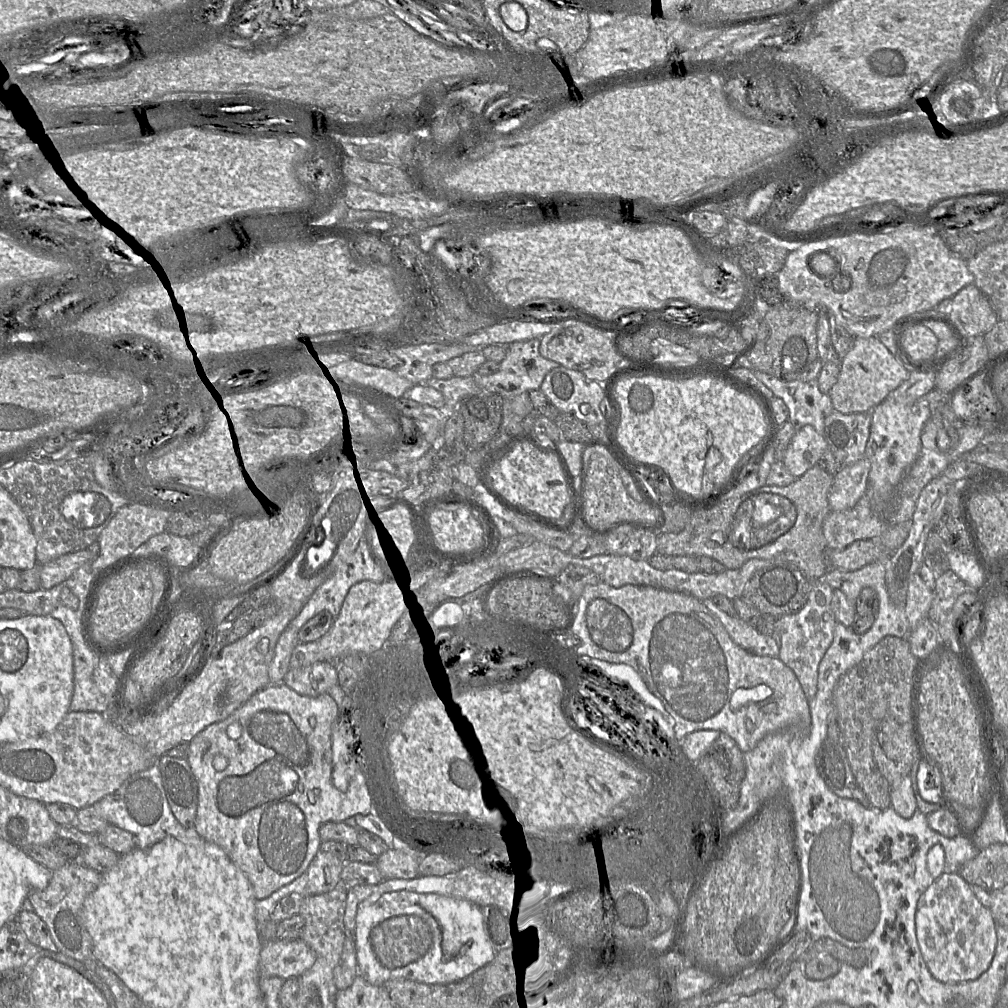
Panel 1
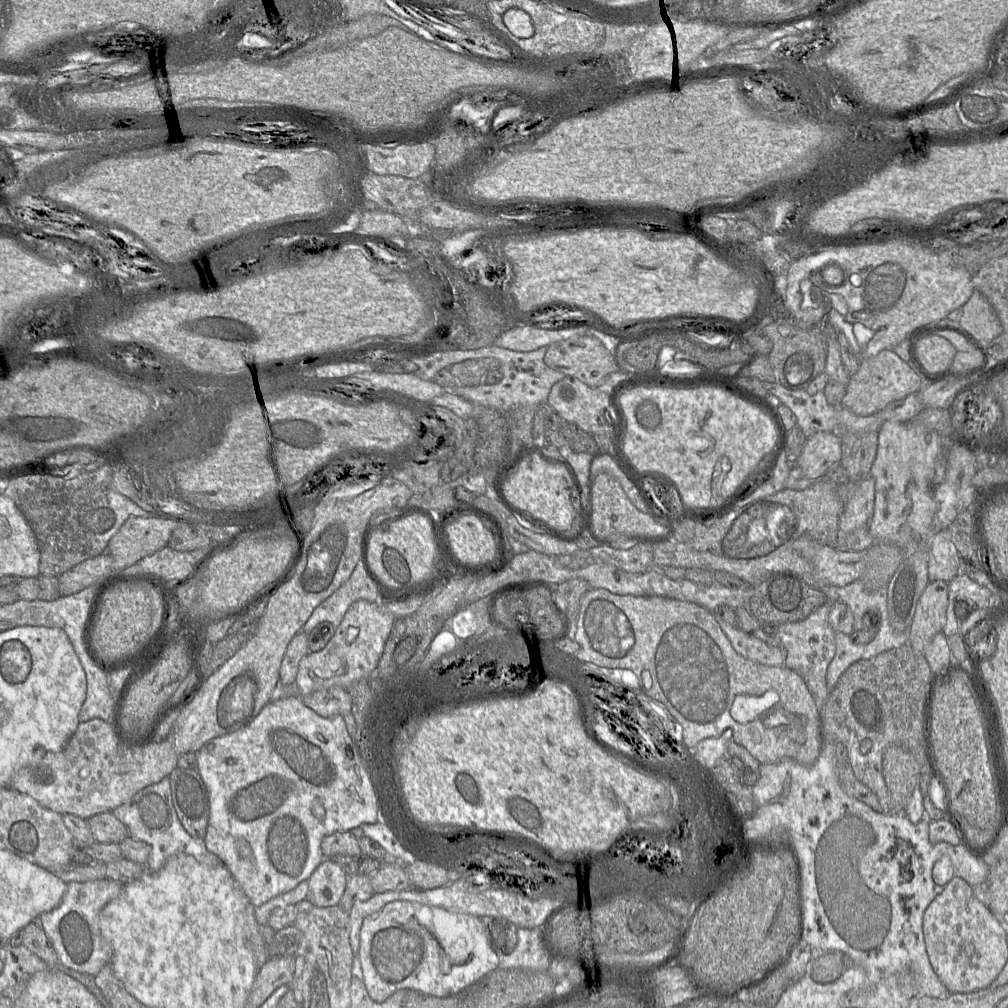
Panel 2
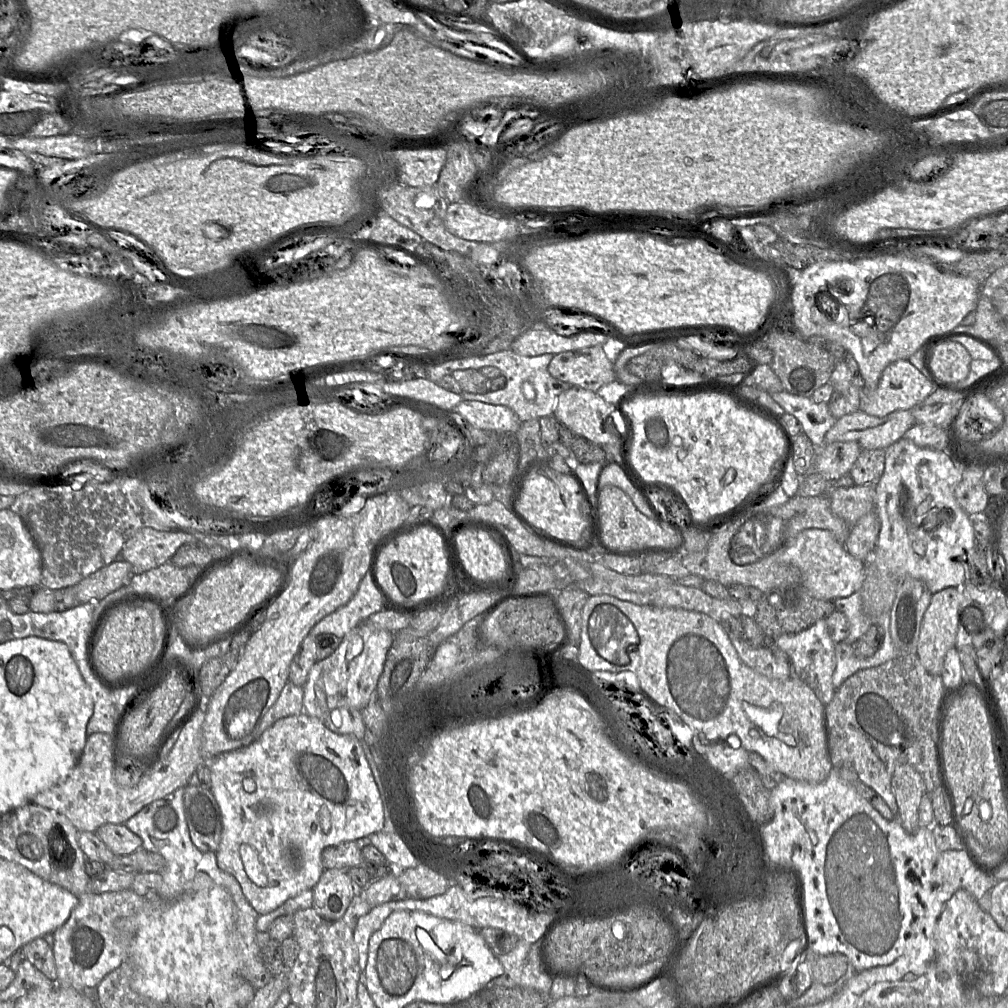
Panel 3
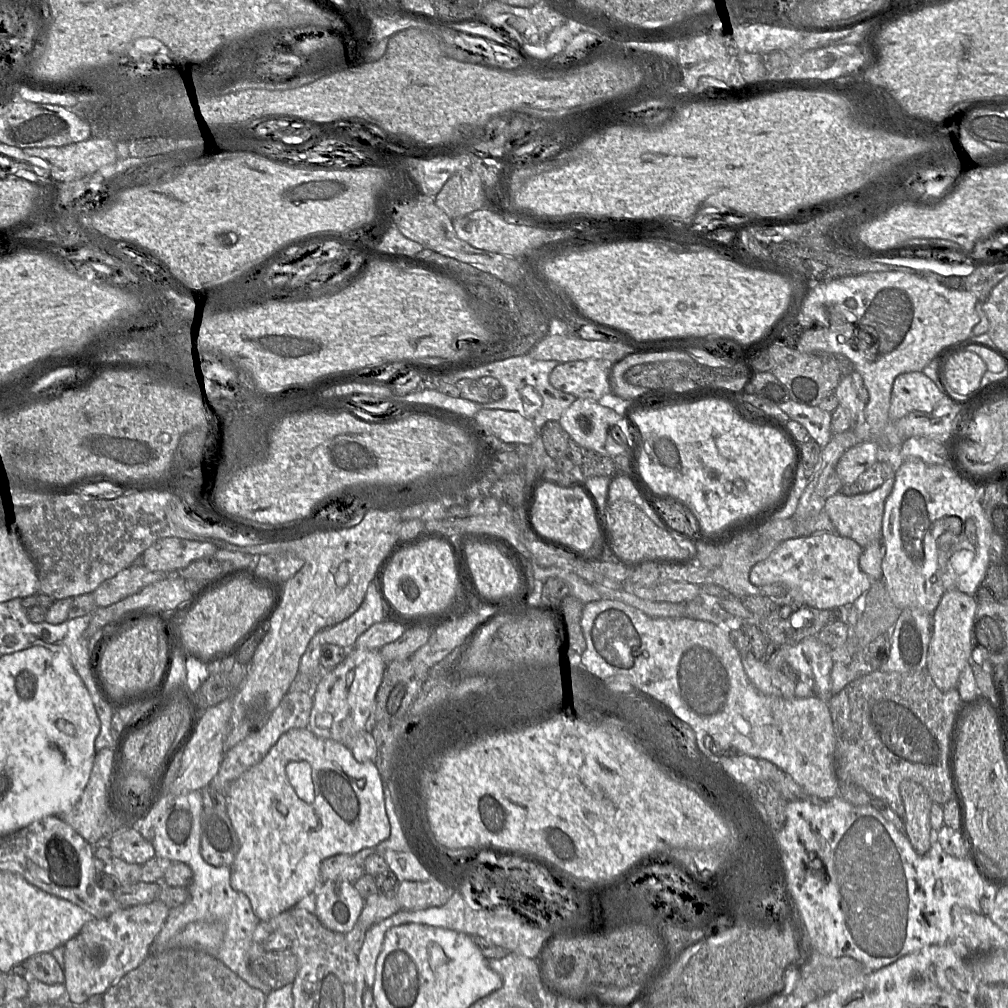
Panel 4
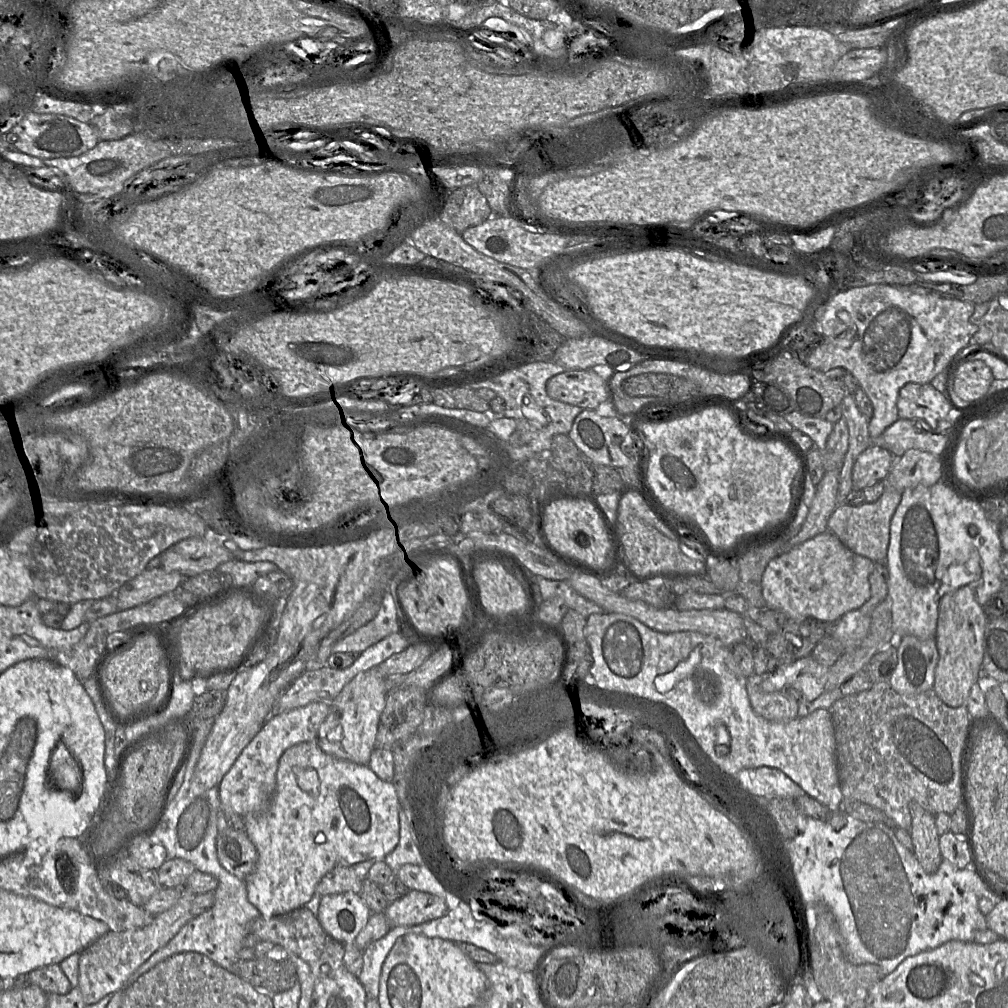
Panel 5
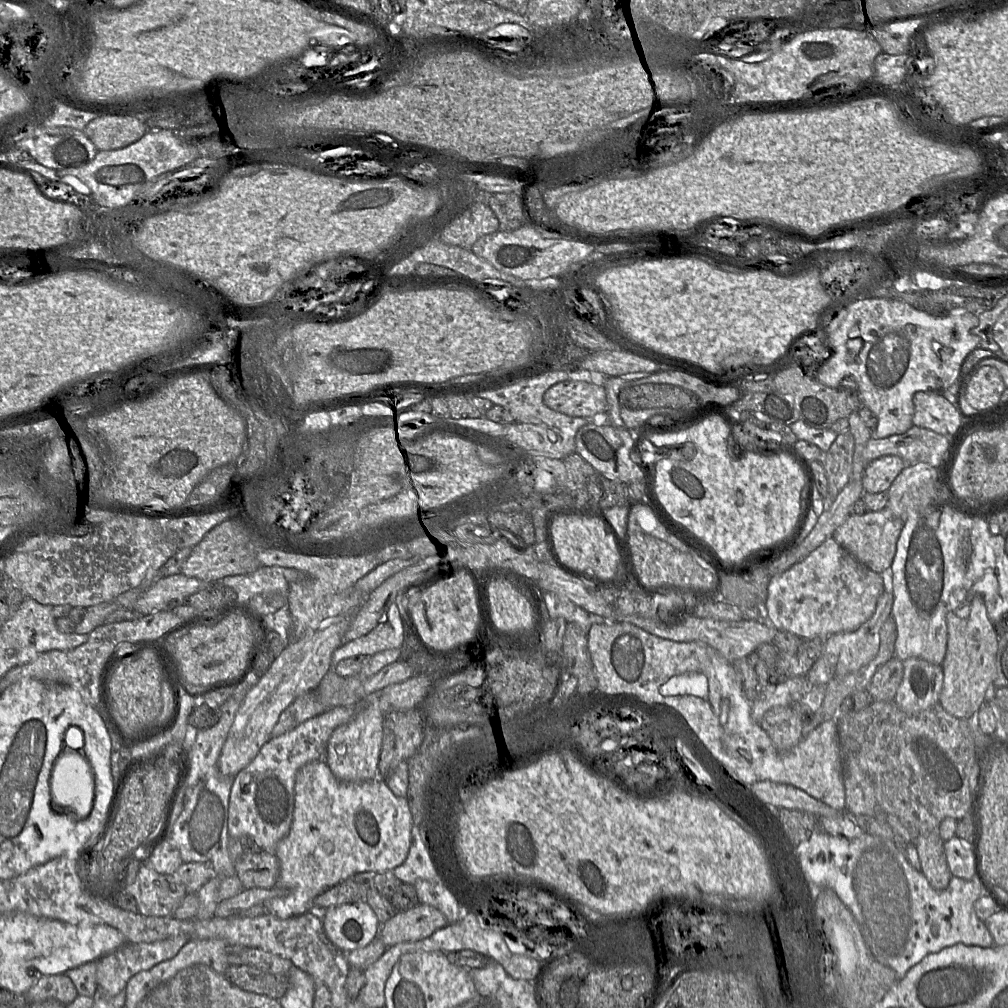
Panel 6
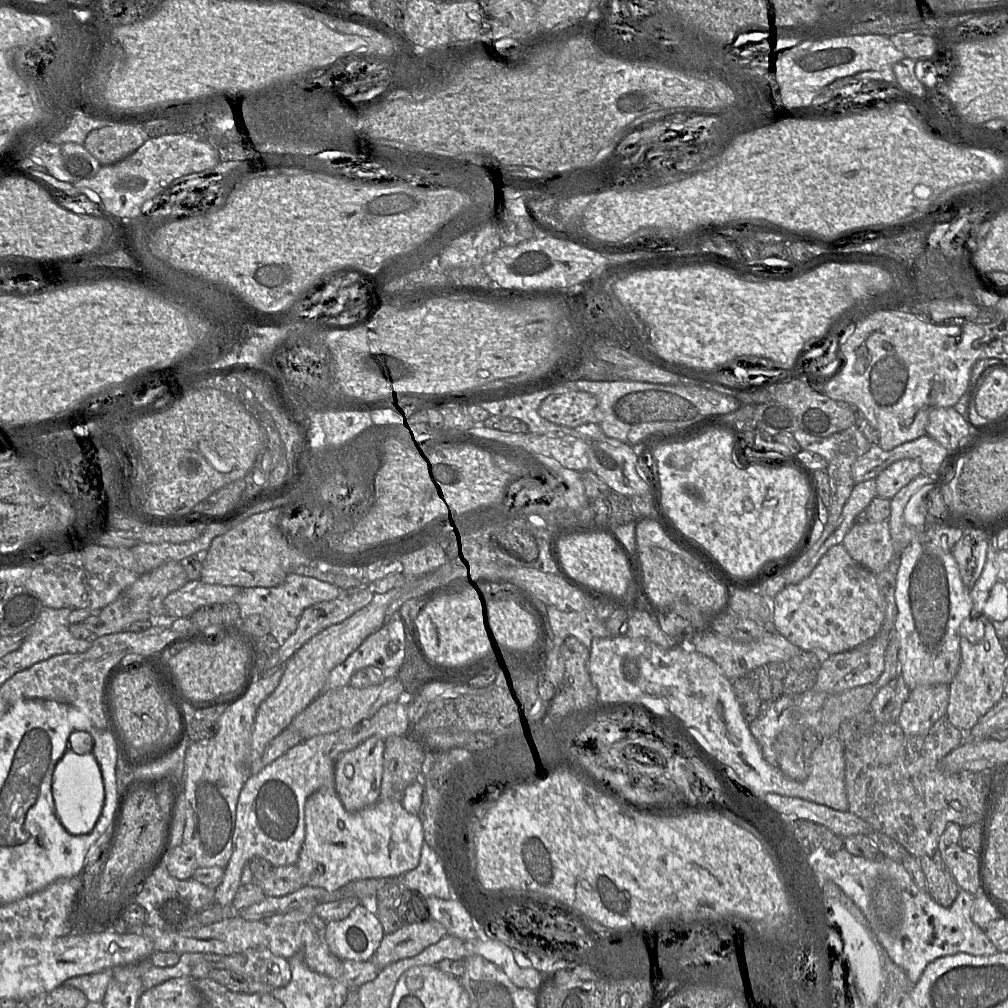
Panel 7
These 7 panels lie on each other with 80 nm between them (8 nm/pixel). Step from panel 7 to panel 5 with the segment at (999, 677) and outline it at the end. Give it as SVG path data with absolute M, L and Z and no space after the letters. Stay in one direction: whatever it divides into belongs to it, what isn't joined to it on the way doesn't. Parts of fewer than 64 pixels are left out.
M959 588L942 598L936 630L938 662L934 687L938 697L950 707L965 706L971 687L981 677L984 657L984 633L988 621L973 588Z

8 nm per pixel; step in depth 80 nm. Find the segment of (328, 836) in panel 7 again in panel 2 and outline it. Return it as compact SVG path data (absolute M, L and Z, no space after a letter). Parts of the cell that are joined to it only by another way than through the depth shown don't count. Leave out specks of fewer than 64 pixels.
M298 695L271 700L244 728L208 741L196 752L196 766L207 788L210 804L209 823L203 839L204 844L228 868L254 907L261 906L278 895L294 889L300 882L308 880L324 859L321 850L324 837L335 832L351 831L355 827L361 827L362 824L376 823L379 805L381 808L378 789L376 786L373 787L367 764L352 740L343 717L322 717L306 706Z

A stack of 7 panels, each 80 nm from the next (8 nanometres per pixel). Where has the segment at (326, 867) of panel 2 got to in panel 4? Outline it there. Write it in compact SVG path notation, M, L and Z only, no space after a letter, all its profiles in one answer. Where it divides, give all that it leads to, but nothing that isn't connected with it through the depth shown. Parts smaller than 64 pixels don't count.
M344 880L322 882L316 893L315 914L328 929L347 934L357 923L364 900L355 886Z

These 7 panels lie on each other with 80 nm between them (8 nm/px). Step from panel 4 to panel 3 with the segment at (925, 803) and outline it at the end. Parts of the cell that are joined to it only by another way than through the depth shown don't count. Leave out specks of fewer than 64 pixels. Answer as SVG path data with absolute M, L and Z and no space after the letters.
M908 764L895 767L891 779L892 791L898 806L895 820L910 834L919 828L918 810L926 787L921 775Z

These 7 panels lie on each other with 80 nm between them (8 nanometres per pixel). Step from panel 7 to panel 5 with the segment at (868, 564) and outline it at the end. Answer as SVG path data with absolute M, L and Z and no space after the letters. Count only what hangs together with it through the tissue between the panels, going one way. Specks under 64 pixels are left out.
M889 475L883 481L884 492L873 503L865 502L860 506L839 505L828 520L828 531L834 534L853 552L867 557L874 563L884 563L890 540L890 524L901 501L901 493L889 481Z

